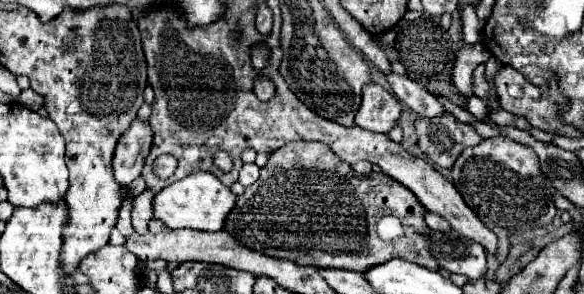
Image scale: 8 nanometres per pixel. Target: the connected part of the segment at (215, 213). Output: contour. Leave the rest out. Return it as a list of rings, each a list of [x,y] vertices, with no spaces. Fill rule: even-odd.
[[[206,171],[192,173],[170,187],[162,189],[154,199],[154,217],[164,221],[170,229],[198,229],[198,231],[222,231],[226,215],[234,209],[236,195],[218,179]]]

